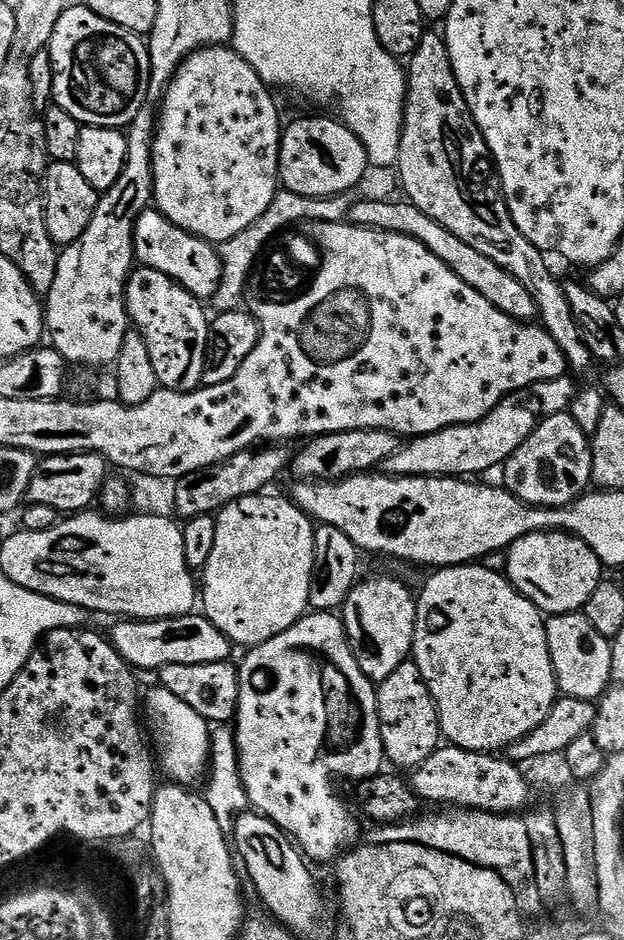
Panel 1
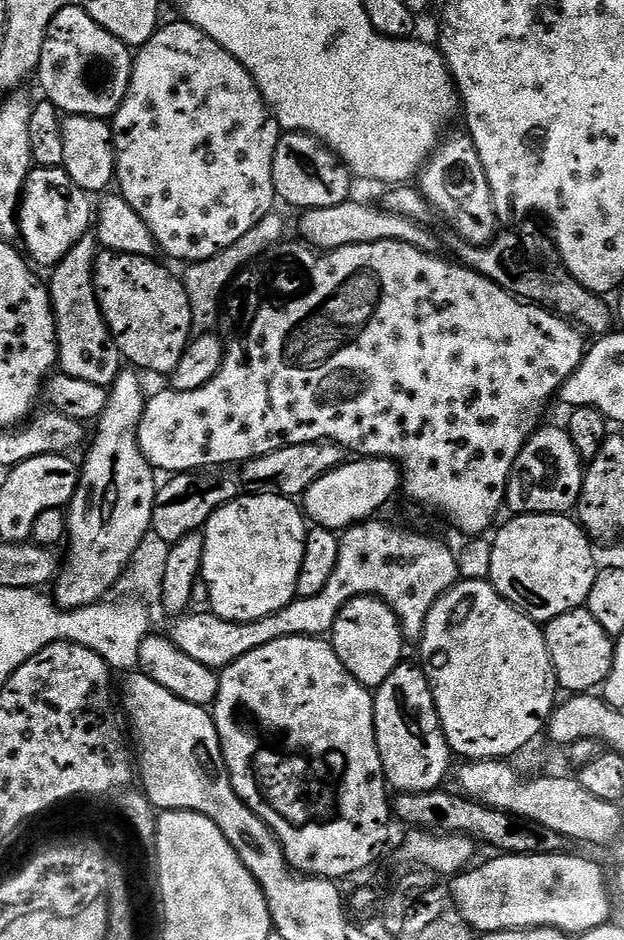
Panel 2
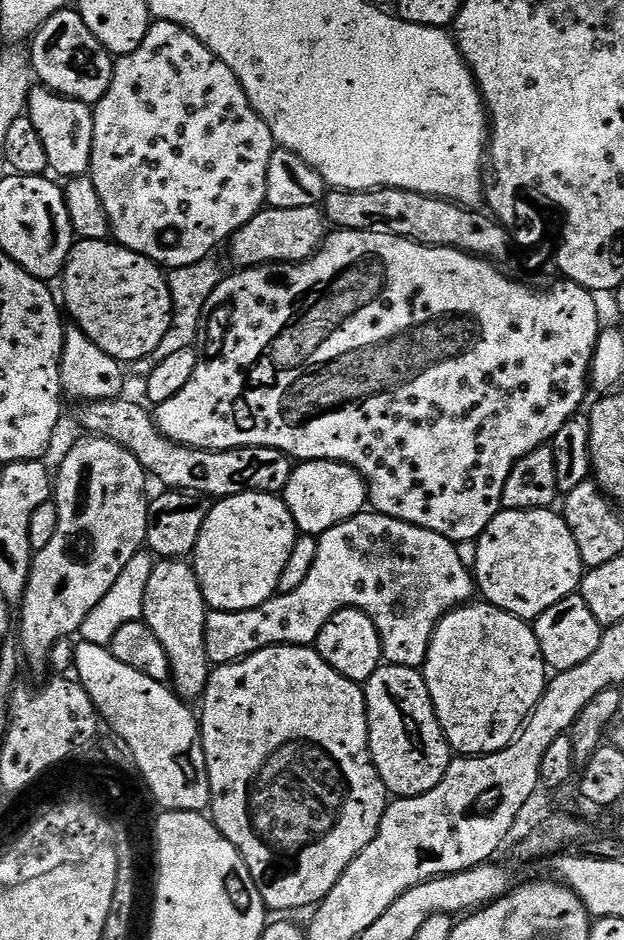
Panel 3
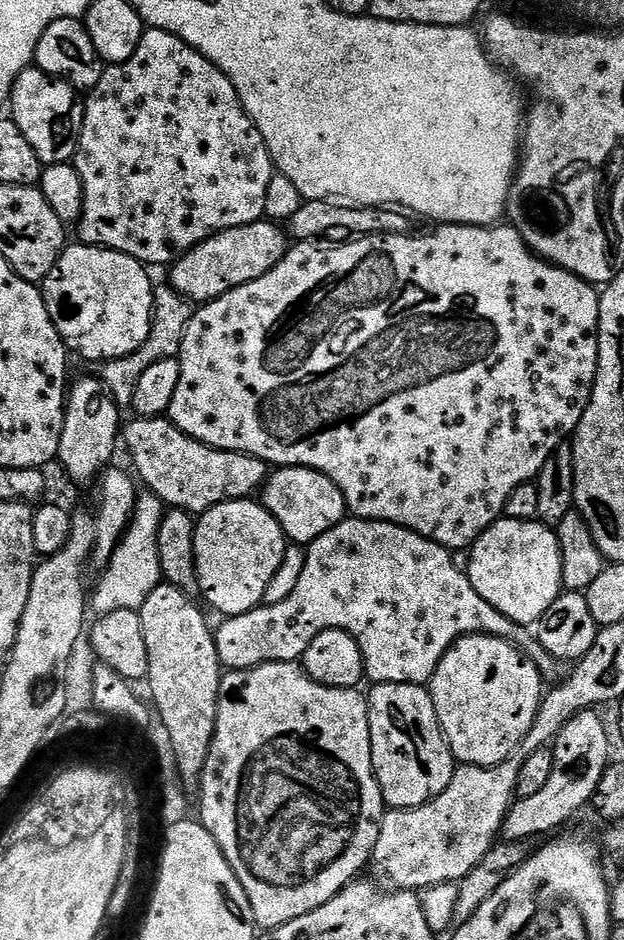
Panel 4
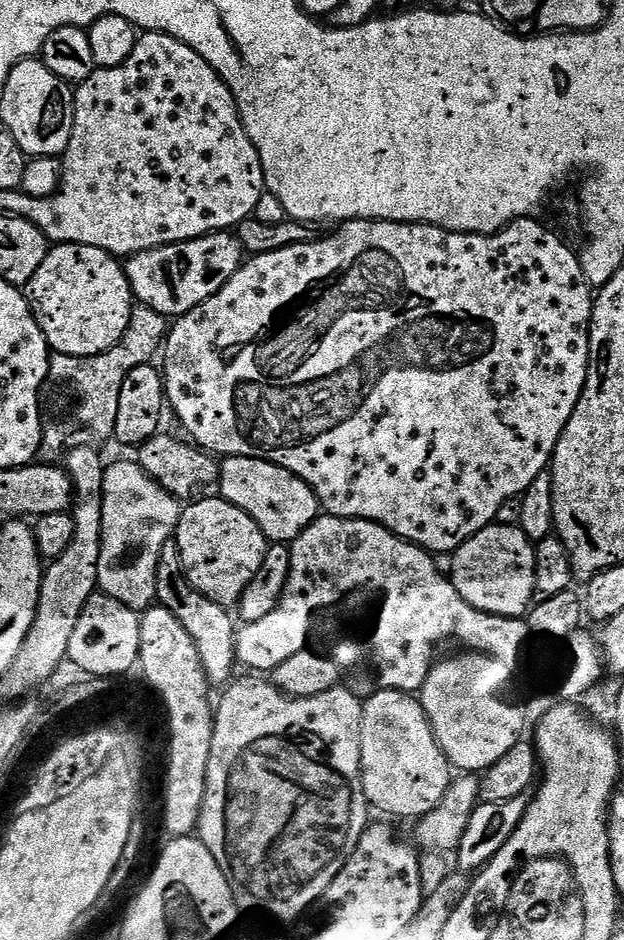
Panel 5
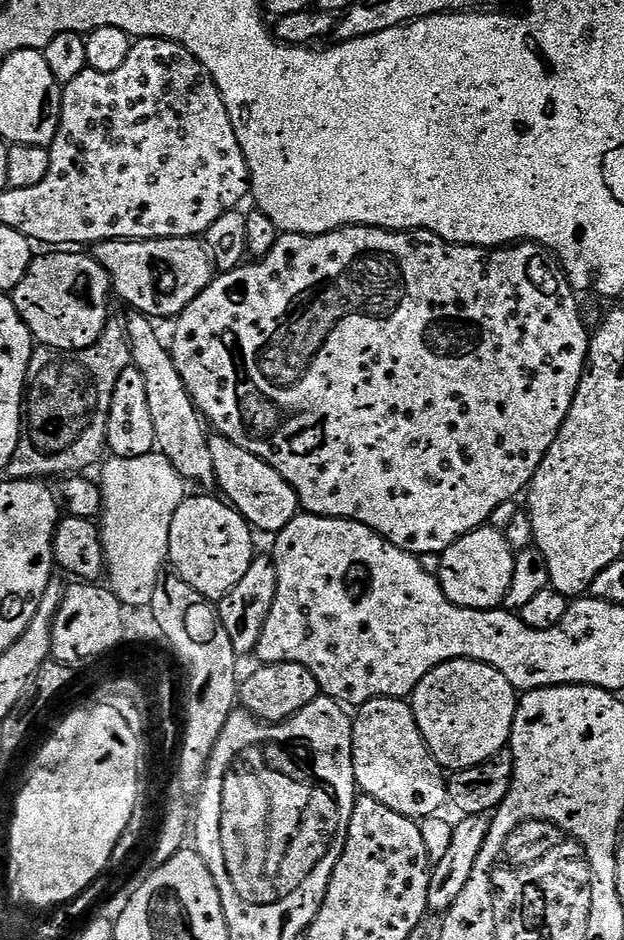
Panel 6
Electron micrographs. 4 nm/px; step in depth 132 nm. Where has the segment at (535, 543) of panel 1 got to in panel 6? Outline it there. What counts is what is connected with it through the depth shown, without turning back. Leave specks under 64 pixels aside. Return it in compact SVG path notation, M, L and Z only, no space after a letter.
M475 528L442 553L445 562L438 579L446 598L463 608L500 608L514 582L517 553L499 528Z

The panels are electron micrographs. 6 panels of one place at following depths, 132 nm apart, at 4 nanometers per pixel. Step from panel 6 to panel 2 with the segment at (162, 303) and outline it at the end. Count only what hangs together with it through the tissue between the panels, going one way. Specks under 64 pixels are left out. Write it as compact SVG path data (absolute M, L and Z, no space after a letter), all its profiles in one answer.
M356 198L343 200L338 206L330 206L329 208L309 208L301 216L304 216L300 220L300 232L304 235L301 236L303 243L319 250L321 253L333 252L335 248L345 248L355 244L373 244L374 242L398 242L419 252L429 254L436 254L441 251L439 249L439 238L430 229L424 228L428 226L425 226L421 221L412 220L409 216L403 216L402 214L394 214L384 206L375 208L372 204L359 204Z

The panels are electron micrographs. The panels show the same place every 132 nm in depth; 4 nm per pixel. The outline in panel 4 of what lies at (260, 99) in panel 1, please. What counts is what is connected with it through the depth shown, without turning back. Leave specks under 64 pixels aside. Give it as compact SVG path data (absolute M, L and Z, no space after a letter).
M148 28L144 37L138 42L138 50L135 54L121 64L107 65L102 78L91 88L87 96L88 100L83 101L84 127L80 129L80 141L74 157L76 169L82 178L84 195L84 205L80 208L78 217L79 239L83 243L125 252L145 266L153 266L152 264L171 266L214 233L252 224L264 216L266 186L270 186L270 178L274 174L272 159L266 150L266 142L262 134L258 134L242 102L237 100L230 78L226 78L226 74L222 74L222 70L218 70L218 66L211 64L198 50L194 50L174 34L164 32L160 28Z

